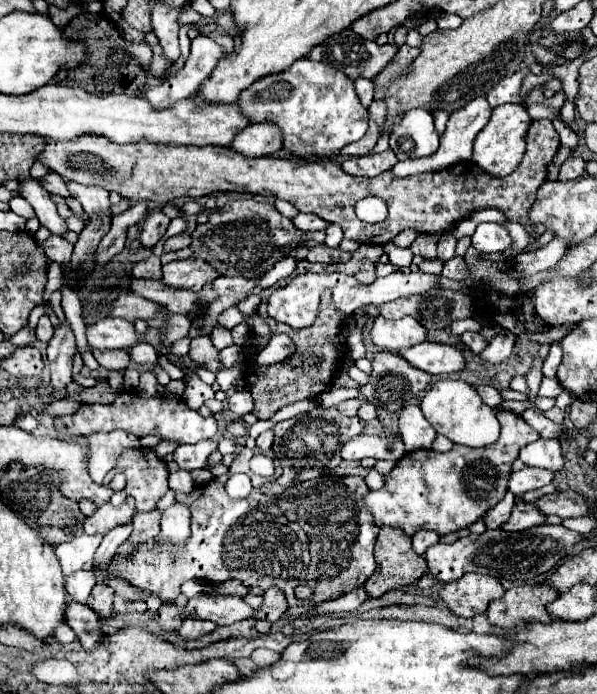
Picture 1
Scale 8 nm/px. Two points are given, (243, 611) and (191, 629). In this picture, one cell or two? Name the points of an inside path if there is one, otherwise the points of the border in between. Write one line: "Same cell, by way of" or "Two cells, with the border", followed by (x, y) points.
Two cells, with the border (184, 620), (190, 618), (209, 620), (215, 622), (217, 626)

